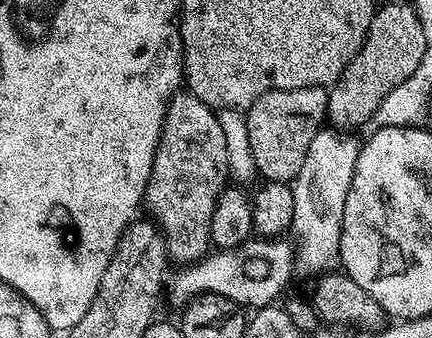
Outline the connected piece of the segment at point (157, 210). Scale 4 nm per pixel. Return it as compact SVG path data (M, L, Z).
M188 92L174 94L165 113L165 123L151 164L151 176L145 186L143 206L144 209L149 209L148 217L160 229L168 257L172 261L174 258L181 262L177 264L192 264L210 253L211 216L215 212L218 196L225 189L223 175L228 171L227 144L223 140L223 128L219 128L219 120L213 107L203 104L203 100Z

